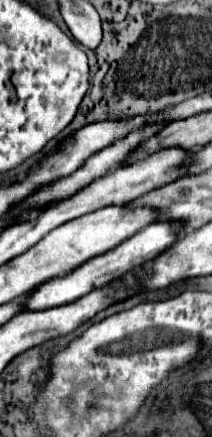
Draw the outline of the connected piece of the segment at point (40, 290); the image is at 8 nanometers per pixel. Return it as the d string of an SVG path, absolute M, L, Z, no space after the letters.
M151 224L145 226L143 230L139 230L139 234L133 234L131 238L127 238L127 242L121 242L119 246L115 246L115 250L107 250L107 254L99 254L87 262L83 262L81 266L77 266L75 270L71 270L65 276L55 276L47 282L43 282L41 286L37 286L29 298L27 298L27 310L35 312L35 310L49 310L55 308L59 304L69 304L75 302L79 296L89 294L89 290L95 290L109 284L111 280L119 278L121 274L125 274L127 270L133 270L137 266L141 266L143 262L153 260L157 254L161 254L165 248L169 248L173 242L177 240L177 230L169 224Z

